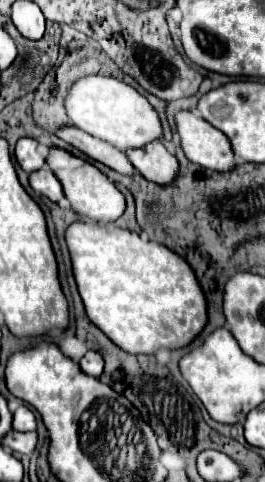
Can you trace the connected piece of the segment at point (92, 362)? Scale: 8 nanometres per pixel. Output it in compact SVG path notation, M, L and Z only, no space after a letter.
M87 352L81 360L79 360L79 366L81 366L81 370L85 372L85 374L89 374L89 376L93 376L93 378L99 378L101 376L101 372L103 372L103 358L101 358L101 354L99 352Z

